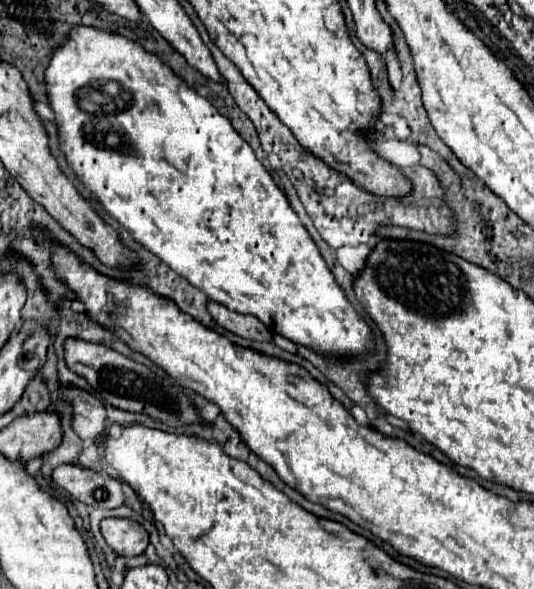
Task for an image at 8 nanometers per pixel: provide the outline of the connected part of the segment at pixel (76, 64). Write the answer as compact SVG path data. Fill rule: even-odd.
M75 25L69 31L69 37L65 43L57 45L51 51L49 65L45 69L45 87L47 87L47 97L49 105L55 113L55 123L57 123L57 137L61 151L65 155L67 165L75 173L75 177L83 183L85 189L91 191L91 195L105 207L105 211L119 221L127 233L141 243L145 249L155 253L163 263L167 263L175 273L183 275L193 287L205 291L205 295L233 311L239 313L251 313L259 317L271 331L285 335L287 339L295 343L303 343L319 353L329 353L329 355L359 355L365 349L371 347L369 343L369 327L367 323L357 315L357 311L351 307L351 303L345 299L341 287L333 279L329 267L325 265L317 245L313 243L311 235L307 229L301 225L299 217L291 209L287 197L283 191L275 185L273 177L267 173L267 169L257 161L253 149L245 139L233 129L231 121L215 111L215 105L211 105L207 99L203 99L193 87L187 87L183 79L175 73L171 73L171 67L165 65L161 59L157 59L153 53L143 51L139 43L131 43L129 39L123 39L123 35L113 33L113 31L103 31L97 27L85 27L85 25ZM117 133L123 139L123 145L111 147L107 145L107 135Z

